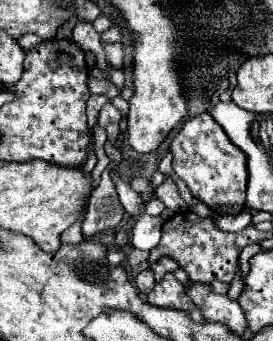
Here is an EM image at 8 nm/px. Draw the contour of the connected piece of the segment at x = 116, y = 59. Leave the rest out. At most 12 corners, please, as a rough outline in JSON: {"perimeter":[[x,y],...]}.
{"perimeter":[[121,43],[103,45],[107,61],[113,67],[123,65],[123,45]]}

